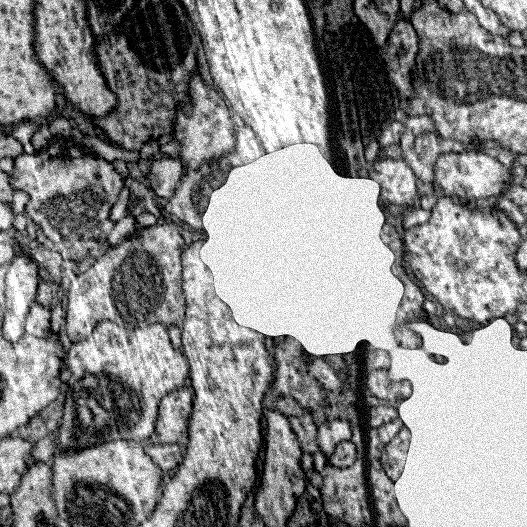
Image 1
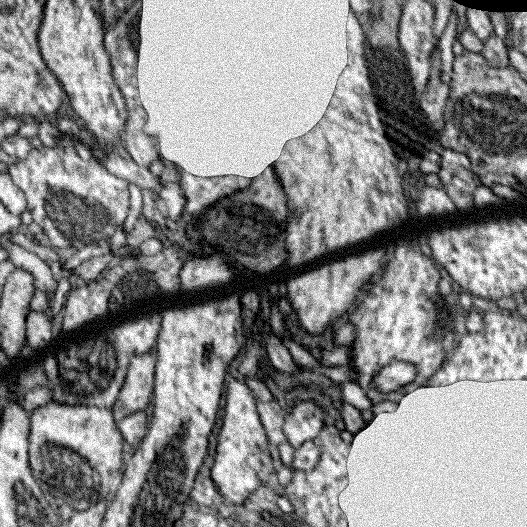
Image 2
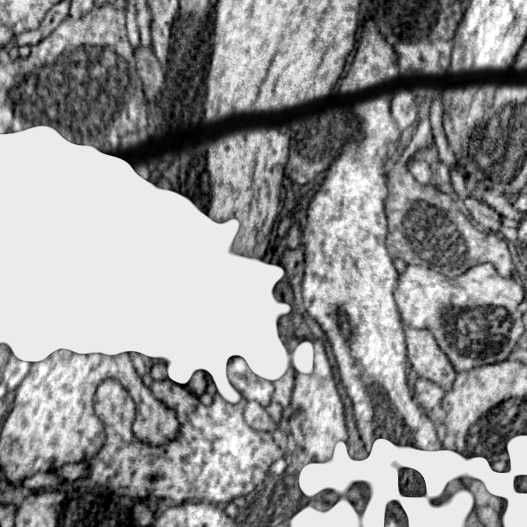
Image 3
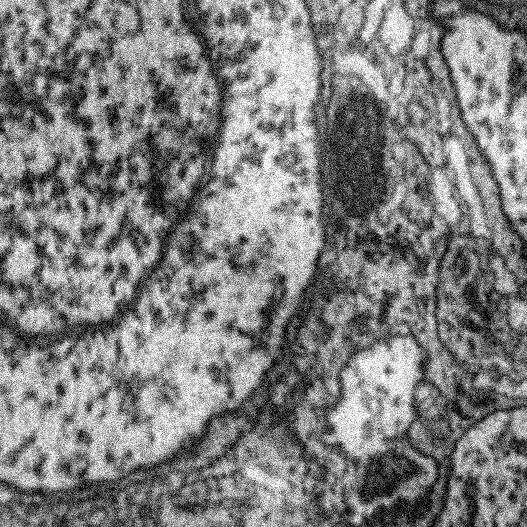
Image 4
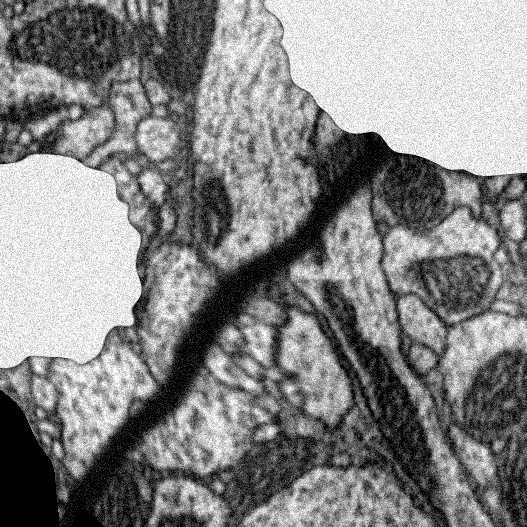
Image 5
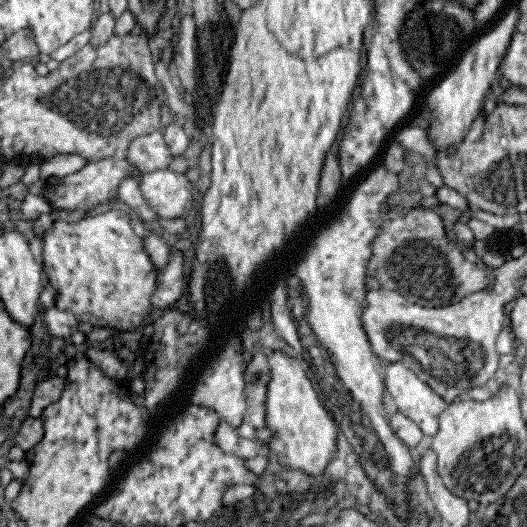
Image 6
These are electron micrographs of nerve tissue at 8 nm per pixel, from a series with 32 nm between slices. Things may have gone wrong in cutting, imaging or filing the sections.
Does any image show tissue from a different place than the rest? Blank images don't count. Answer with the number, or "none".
4

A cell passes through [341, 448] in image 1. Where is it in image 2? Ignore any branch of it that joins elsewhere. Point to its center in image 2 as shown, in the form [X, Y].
[306, 459]

